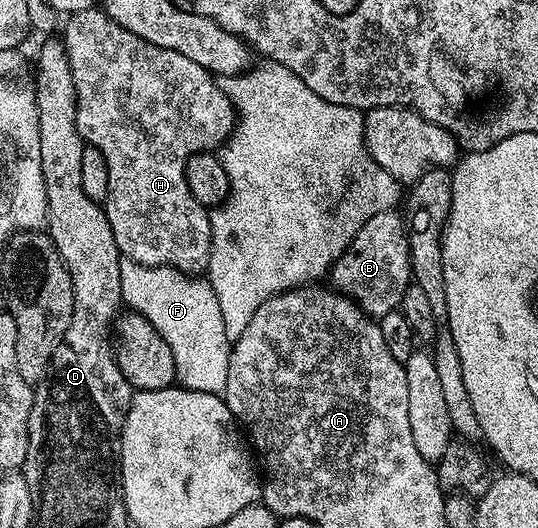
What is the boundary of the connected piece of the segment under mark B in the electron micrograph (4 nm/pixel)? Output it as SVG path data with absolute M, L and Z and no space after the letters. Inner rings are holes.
M397 209L372 216L372 220L368 220L368 224L356 232L350 247L330 267L329 285L375 320L395 313L402 305L404 292L412 284L407 233L403 215Z

